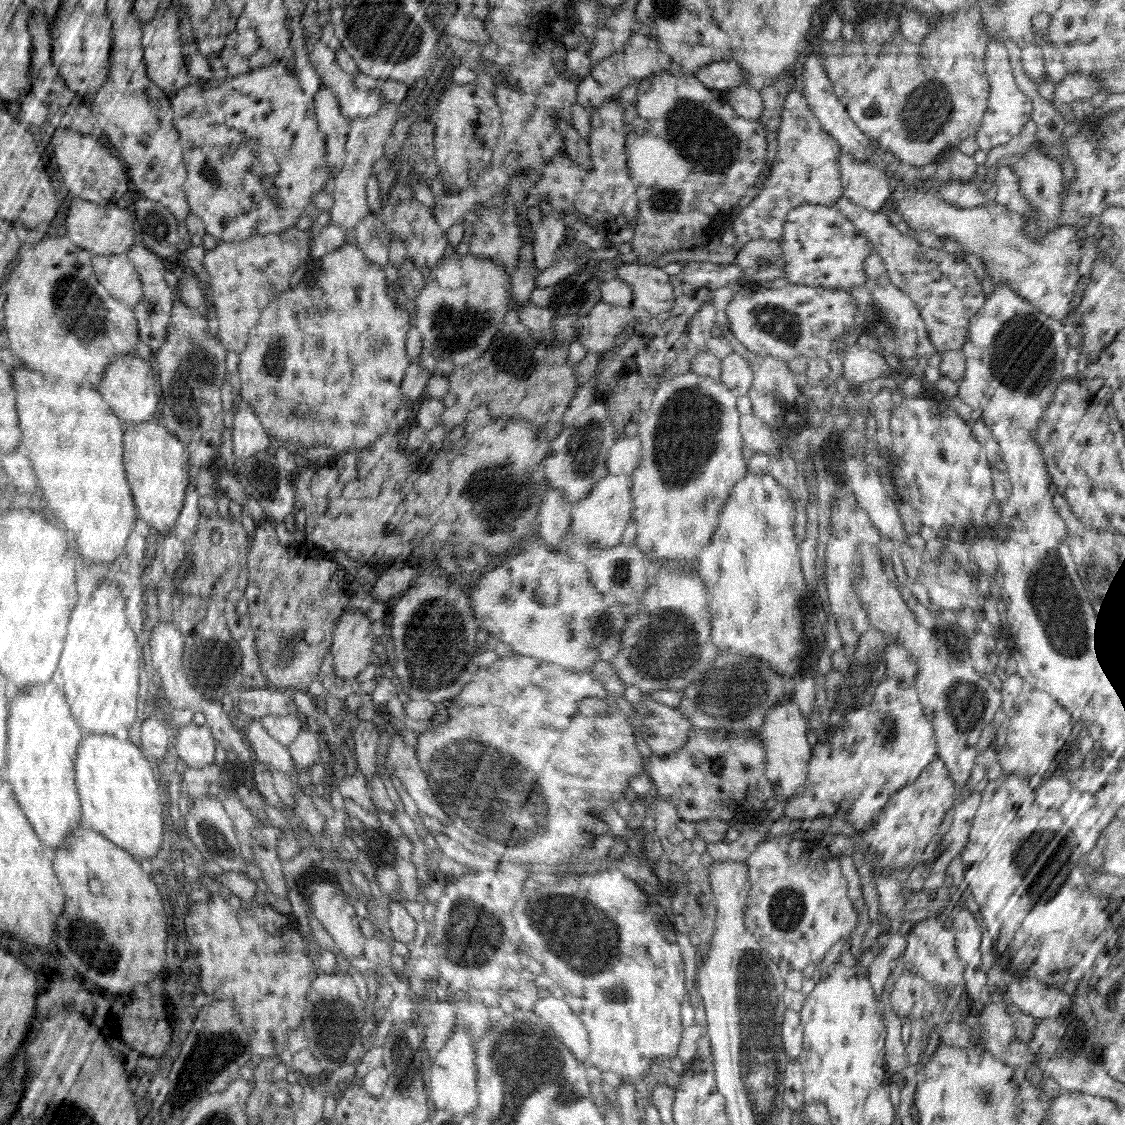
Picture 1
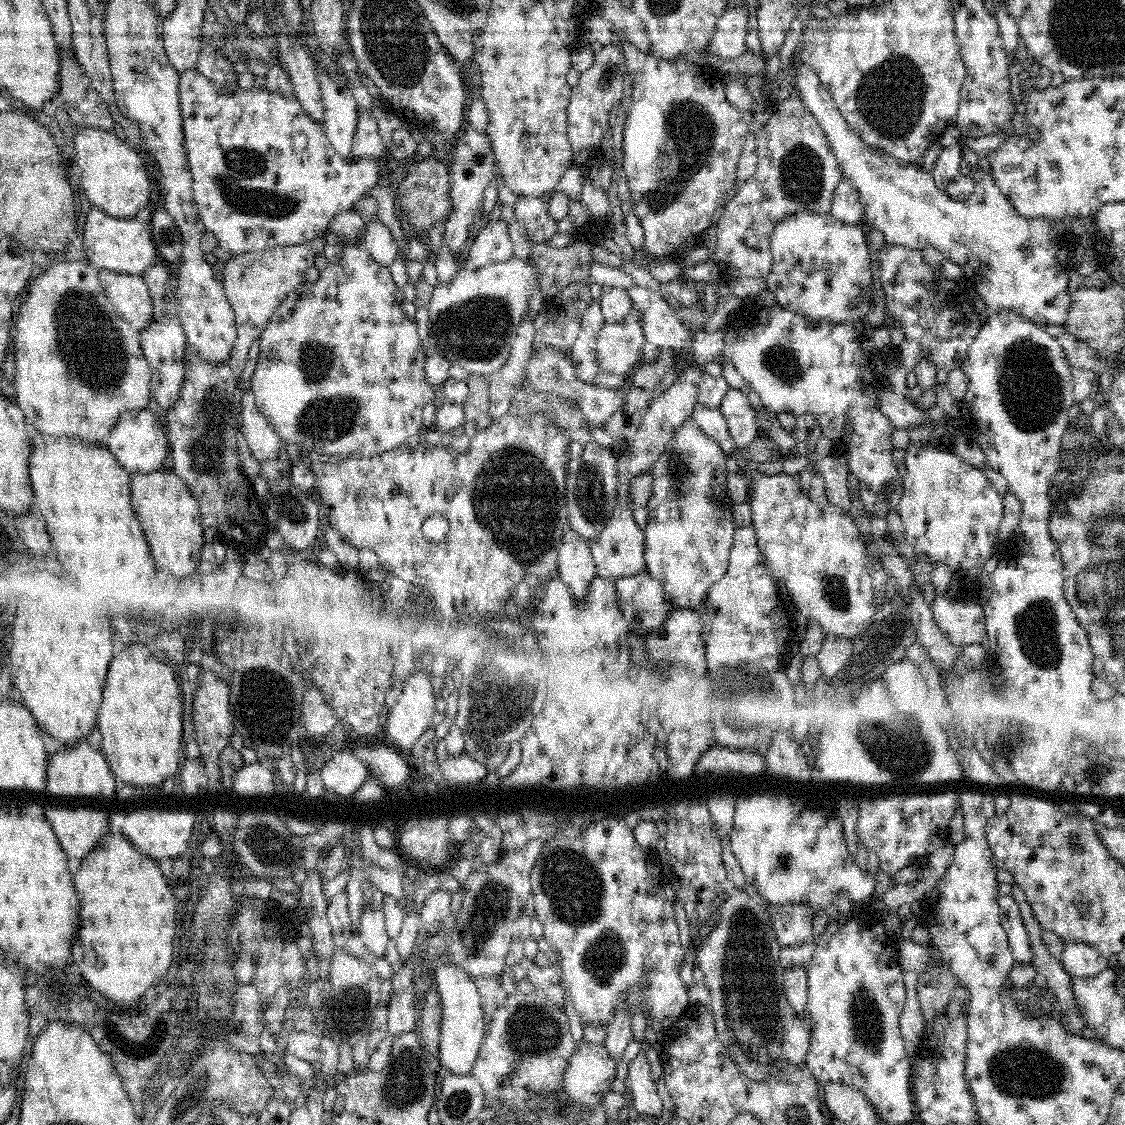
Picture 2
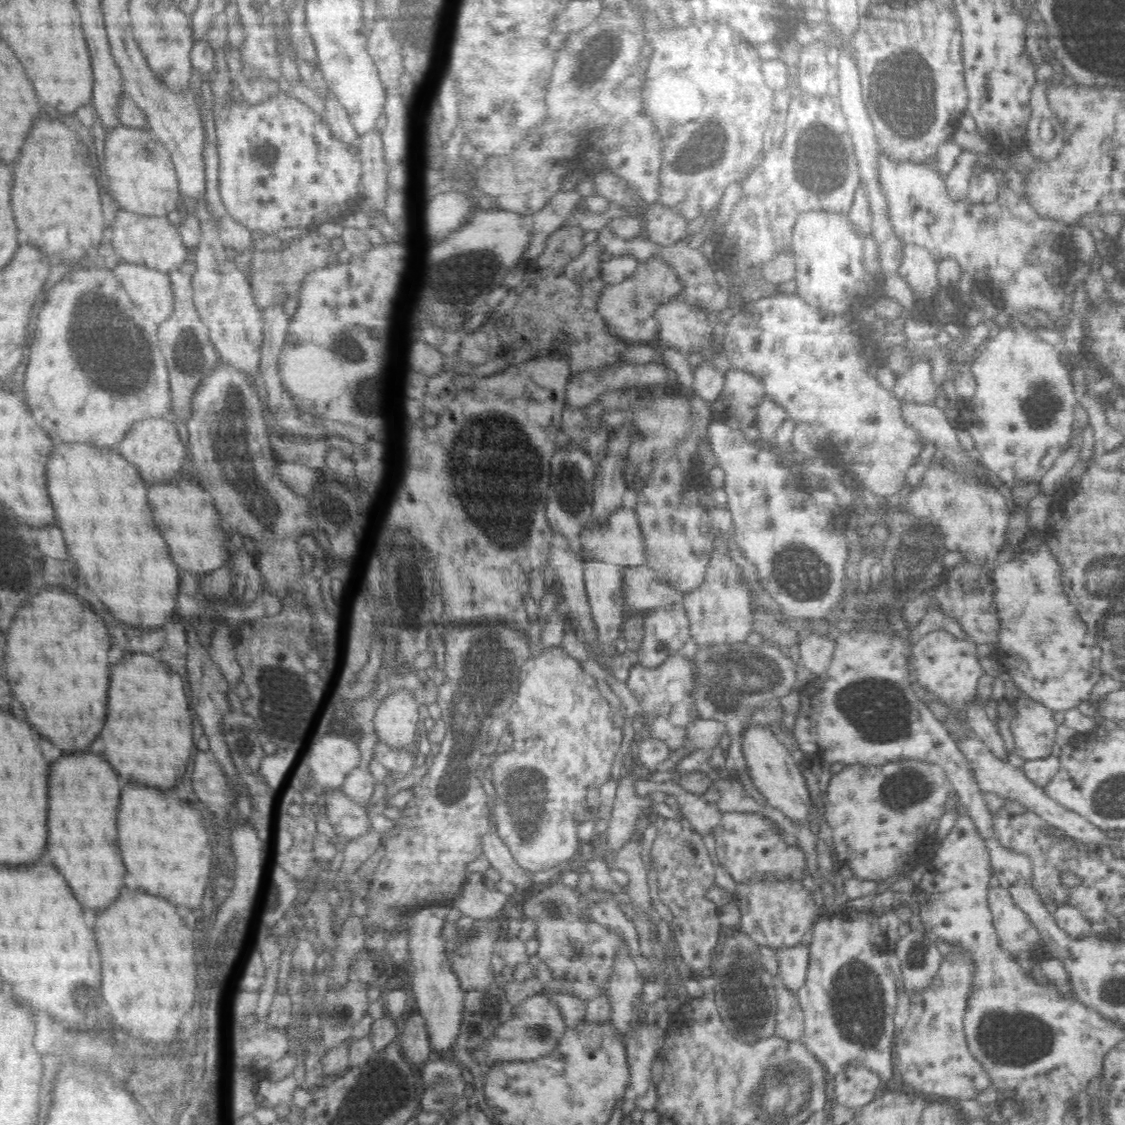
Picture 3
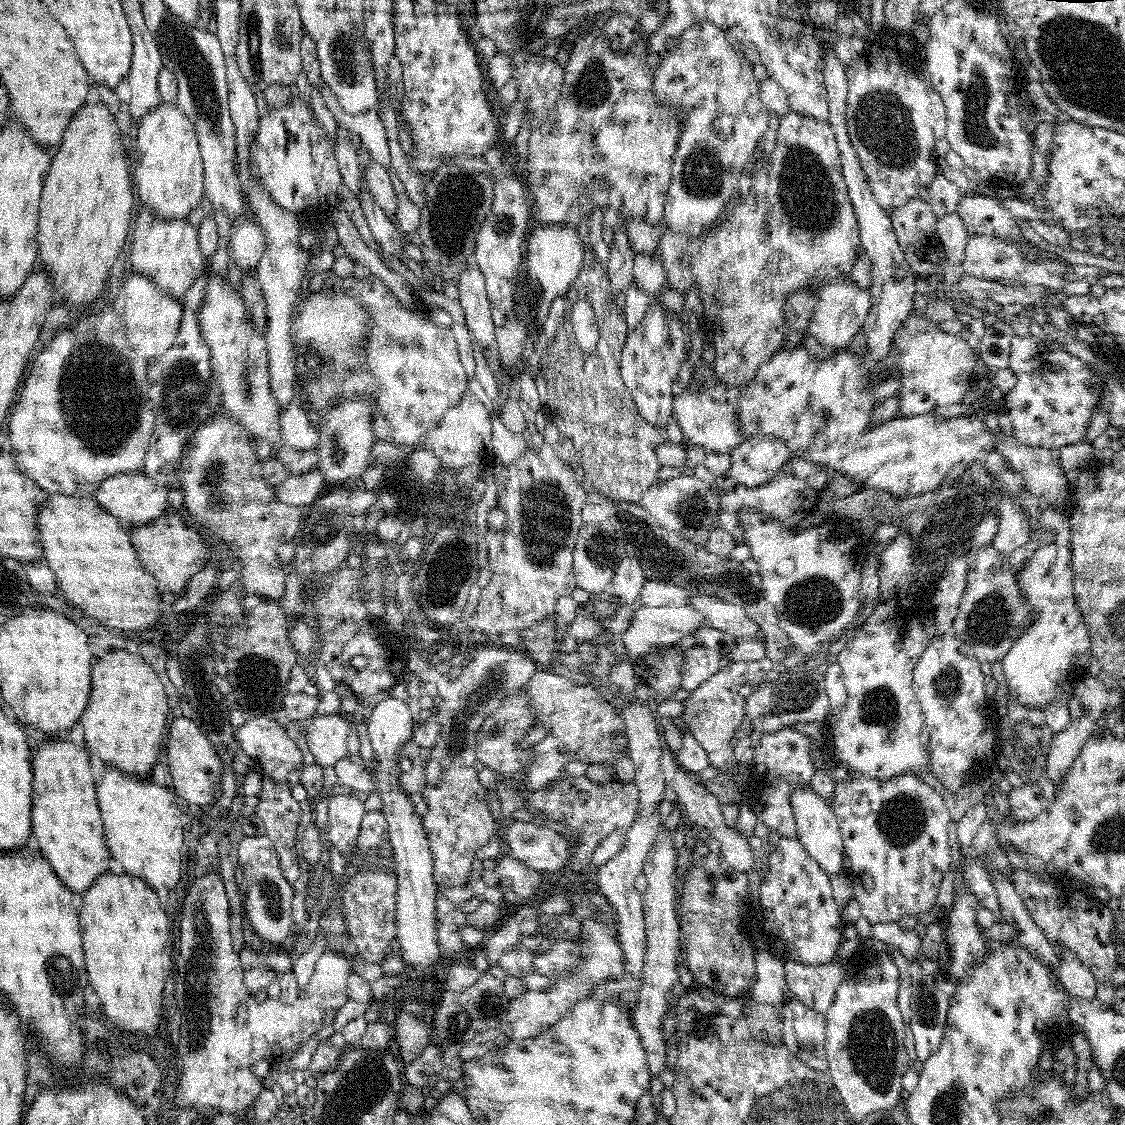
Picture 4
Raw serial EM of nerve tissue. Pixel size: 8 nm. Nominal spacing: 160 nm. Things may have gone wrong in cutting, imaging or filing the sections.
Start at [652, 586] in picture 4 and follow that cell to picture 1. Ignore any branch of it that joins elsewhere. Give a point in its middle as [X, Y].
[604, 512]

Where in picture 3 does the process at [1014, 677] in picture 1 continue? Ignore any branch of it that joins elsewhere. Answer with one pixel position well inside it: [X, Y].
[1034, 727]

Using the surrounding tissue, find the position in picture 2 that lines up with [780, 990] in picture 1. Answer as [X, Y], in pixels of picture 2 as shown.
[780, 958]

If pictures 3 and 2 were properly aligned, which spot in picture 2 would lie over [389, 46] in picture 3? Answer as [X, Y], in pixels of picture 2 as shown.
[374, 56]

